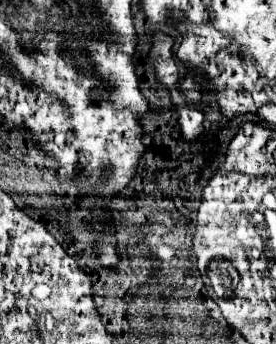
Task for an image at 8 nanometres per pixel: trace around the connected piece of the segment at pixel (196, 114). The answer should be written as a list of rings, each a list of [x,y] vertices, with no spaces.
[[[189,106],[183,108],[183,114],[179,114],[179,118],[177,118],[183,140],[195,142],[195,140],[199,140],[199,136],[203,136],[203,132],[205,132],[203,118],[205,118],[205,114],[201,110],[189,108]]]

